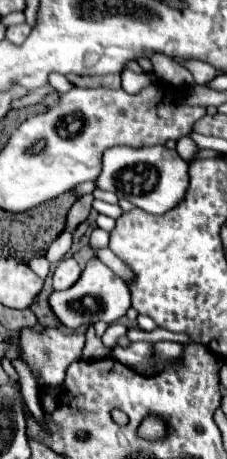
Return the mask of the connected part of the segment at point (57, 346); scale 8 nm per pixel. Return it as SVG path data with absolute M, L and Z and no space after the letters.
M23 328L21 330L21 344L23 344L21 358L31 368L33 376L37 380L37 388L41 390L41 386L59 386L65 380L67 366L81 356L81 350L85 346L85 336L79 332L63 334L53 328L47 328L43 334L37 334L29 328Z

